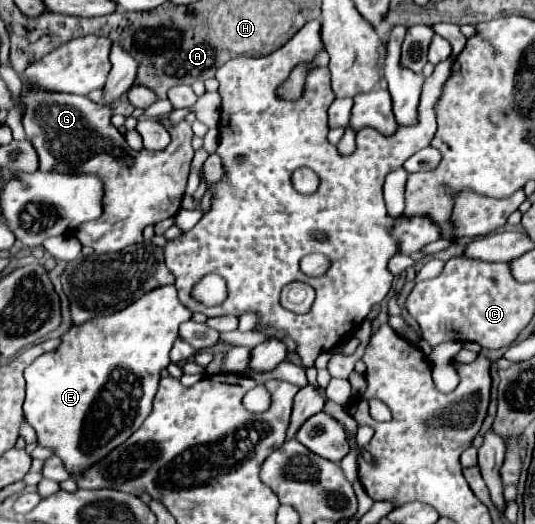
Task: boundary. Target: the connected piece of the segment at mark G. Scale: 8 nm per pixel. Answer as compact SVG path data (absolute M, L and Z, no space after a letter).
M25 92L25 116L23 126L27 138L33 142L39 154L39 170L57 170L61 174L97 174L105 184L105 198L103 198L103 214L101 218L81 224L75 230L77 240L83 246L95 250L95 254L109 254L119 252L127 246L139 244L143 240L143 228L149 224L157 224L165 218L175 216L181 210L181 198L185 194L185 184L189 176L189 164L193 158L191 146L191 126L187 122L179 122L173 126L169 122L169 114L161 117L161 124L170 132L171 142L165 150L133 150L123 134L111 124L111 108L99 106L91 102L87 96L77 94L55 94L55 92Z

